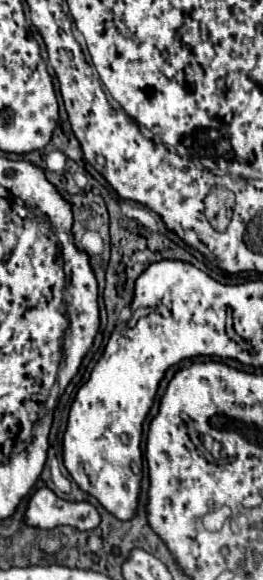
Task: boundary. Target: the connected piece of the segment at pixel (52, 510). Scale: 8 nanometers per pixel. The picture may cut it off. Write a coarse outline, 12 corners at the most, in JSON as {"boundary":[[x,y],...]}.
{"boundary":[[38,489],[24,523],[40,529],[70,525],[90,531],[100,513]]}

